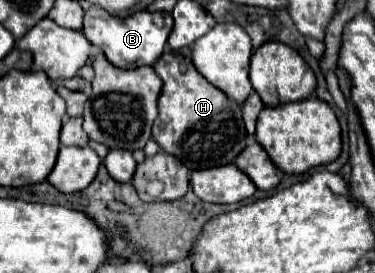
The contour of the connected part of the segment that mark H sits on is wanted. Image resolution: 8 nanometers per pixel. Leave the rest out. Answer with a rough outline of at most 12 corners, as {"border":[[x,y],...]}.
{"border":[[164,52],[152,138],[190,170],[246,148],[240,106]]}

